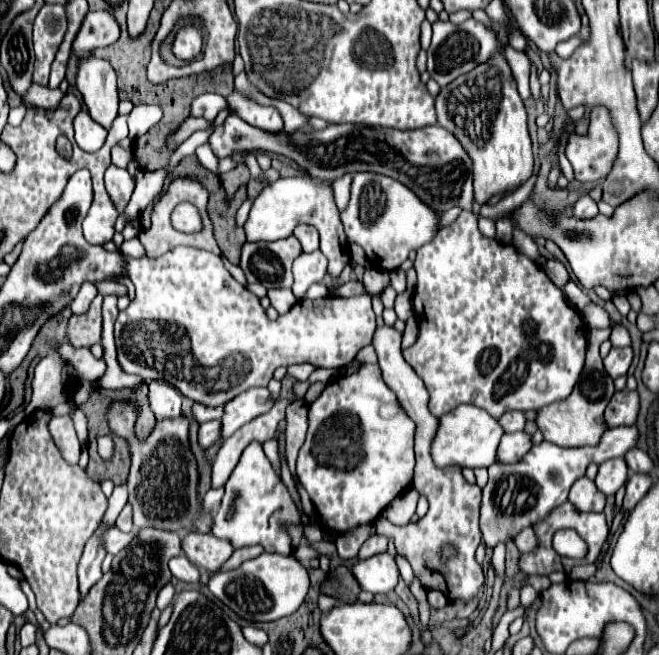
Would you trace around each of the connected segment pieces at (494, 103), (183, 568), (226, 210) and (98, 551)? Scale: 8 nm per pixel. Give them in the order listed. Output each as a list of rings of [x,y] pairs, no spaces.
[[[501,52],[479,64],[471,72],[459,76],[435,98],[437,122],[453,132],[467,154],[473,158],[475,200],[485,204],[493,194],[507,188],[519,188],[533,174],[531,138],[527,132],[527,112],[515,88],[515,78]]]
[[[177,556],[169,562],[169,568],[171,568],[171,574],[177,578],[177,580],[183,580],[183,582],[199,582],[199,570],[197,566],[193,566],[185,556]]]
[[[195,156],[189,158],[189,160],[185,160],[185,162],[181,162],[181,164],[178,164],[175,170],[171,173],[171,176],[169,176],[168,182],[172,181],[174,178],[183,176],[199,180],[199,182],[209,190],[207,212],[213,223],[214,236],[217,244],[219,244],[219,248],[221,248],[221,254],[223,254],[231,264],[239,264],[239,252],[241,252],[241,246],[245,244],[245,232],[243,232],[243,228],[237,228],[237,226],[235,226],[235,212],[237,212],[237,208],[239,208],[244,202],[244,197],[245,199],[247,198],[247,185],[241,186],[229,203],[219,176],[212,172],[207,172],[207,170],[197,162]]]
[[[99,524],[95,534],[85,544],[85,552],[83,552],[81,562],[79,562],[79,590],[81,590],[81,598],[103,576],[101,564],[103,564],[103,558],[107,556],[107,552],[103,552],[103,532],[107,532],[107,528],[111,528],[111,526]]]

